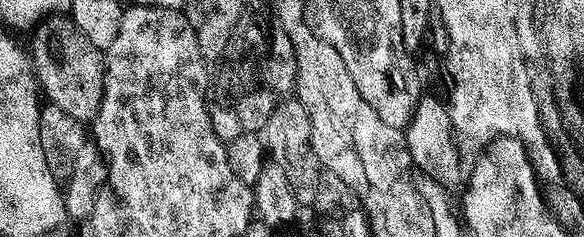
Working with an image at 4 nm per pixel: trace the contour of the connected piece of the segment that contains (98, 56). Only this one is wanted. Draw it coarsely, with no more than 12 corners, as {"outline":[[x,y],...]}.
{"outline":[[69,20],[33,32],[44,97],[92,123],[105,95],[104,53]]}

